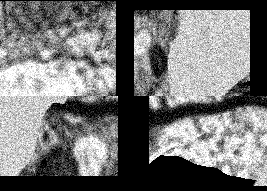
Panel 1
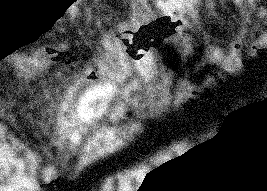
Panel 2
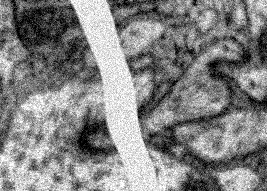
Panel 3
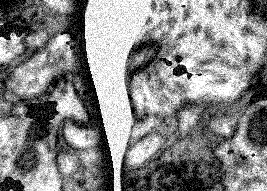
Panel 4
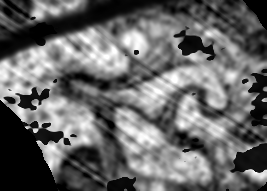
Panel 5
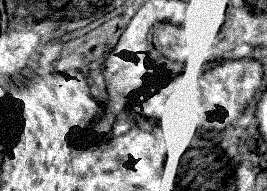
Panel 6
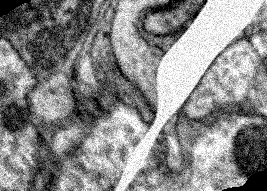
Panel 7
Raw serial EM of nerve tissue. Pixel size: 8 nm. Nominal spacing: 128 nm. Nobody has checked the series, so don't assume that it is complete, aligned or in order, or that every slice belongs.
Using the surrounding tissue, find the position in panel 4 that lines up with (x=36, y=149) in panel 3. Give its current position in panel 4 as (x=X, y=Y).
(x=212, y=56)

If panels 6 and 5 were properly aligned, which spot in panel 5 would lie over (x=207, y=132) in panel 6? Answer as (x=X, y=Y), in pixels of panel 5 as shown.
(x=126, y=155)

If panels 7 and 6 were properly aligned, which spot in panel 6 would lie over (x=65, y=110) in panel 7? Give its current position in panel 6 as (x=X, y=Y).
(x=18, y=68)

